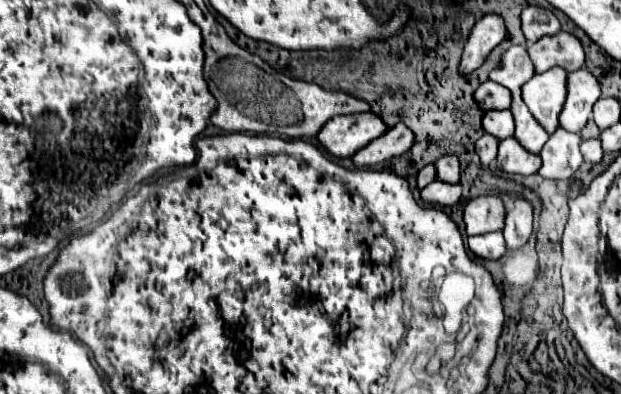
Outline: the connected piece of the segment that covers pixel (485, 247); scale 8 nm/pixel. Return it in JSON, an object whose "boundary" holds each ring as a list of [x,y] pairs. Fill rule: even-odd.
{"boundary":[[[500,231],[468,237],[468,249],[480,259],[500,259],[506,253],[504,237]]]}

